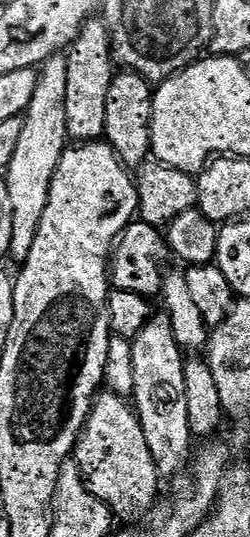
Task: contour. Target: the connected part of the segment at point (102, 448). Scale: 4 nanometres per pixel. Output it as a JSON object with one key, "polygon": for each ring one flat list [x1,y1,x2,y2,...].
{"polygon":[[107,389,97,394,96,401,92,404,92,412,88,414,84,432,76,442,74,462,90,493,94,493,94,497,101,499,112,510,117,520,143,520,149,514,147,511,152,506,153,508,157,506,156,498,160,495,162,476,160,470,154,465,154,457,150,457,150,445,146,445,140,418,136,415,133,404,125,396,115,395,113,391]]}

